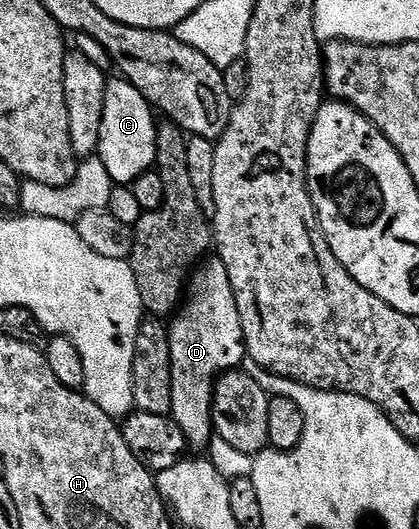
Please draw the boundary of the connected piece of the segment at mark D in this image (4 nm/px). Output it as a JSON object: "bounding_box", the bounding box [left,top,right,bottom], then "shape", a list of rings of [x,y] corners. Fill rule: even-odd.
{"bounding_box":[169,257,246,450],"shape":[[[220,257],[206,258],[194,270],[184,307],[169,325],[171,347],[171,416],[187,435],[194,450],[204,450],[215,434],[213,386],[224,373],[232,373],[246,360],[242,320],[235,303],[230,275]]]}

